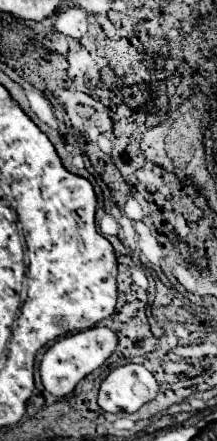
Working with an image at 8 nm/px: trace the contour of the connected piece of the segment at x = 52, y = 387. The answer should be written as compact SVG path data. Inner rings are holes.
M95 326L85 332L77 332L77 334L59 338L53 346L49 346L49 350L43 354L43 360L39 364L41 382L43 382L45 390L57 398L67 396L69 392L73 392L73 388L77 386L79 380L83 380L87 374L91 374L111 356L115 346L117 346L117 336L105 326Z

